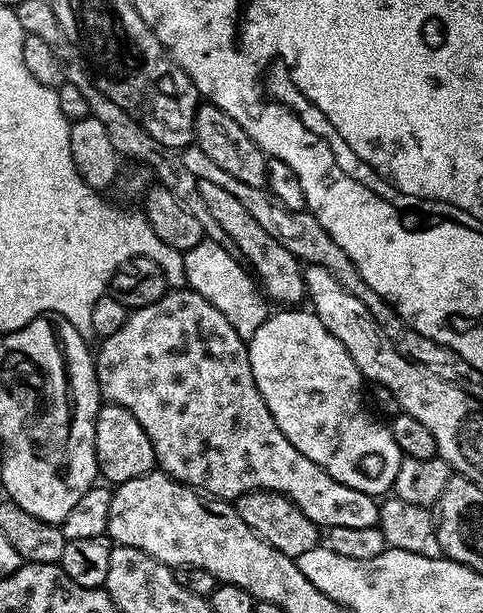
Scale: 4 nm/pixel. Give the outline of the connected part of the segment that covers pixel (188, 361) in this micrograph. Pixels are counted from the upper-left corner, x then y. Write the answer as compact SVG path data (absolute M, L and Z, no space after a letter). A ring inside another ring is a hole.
M190 288L168 289L167 293L161 296L161 300L148 306L134 307L128 313L124 326L119 331L113 332L113 336L102 339L98 345L99 350L97 346L94 359L95 379L99 385L100 395L110 405L125 408L129 412L133 412L133 416L137 416L137 424L141 424L141 428L145 428L145 436L149 436L149 444L153 444L155 460L162 473L185 486L224 500L234 500L240 498L245 492L254 490L268 490L283 494L289 500L293 500L297 504L297 508L301 508L301 512L305 512L305 516L309 516L309 520L313 520L320 528L373 528L378 526L379 502L376 495L357 492L357 488L349 488L345 484L333 480L333 476L329 476L320 466L313 464L313 460L309 460L309 456L297 452L297 448L293 448L293 444L289 444L289 440L283 435L281 428L277 428L277 424L253 380L253 368L249 364L247 342L241 336L237 336L237 332L233 332L233 324L229 324L229 320L225 320L225 316L221 316L221 312L217 312L217 308L213 308L213 304L209 304L209 300L205 300L205 296L201 296Z

